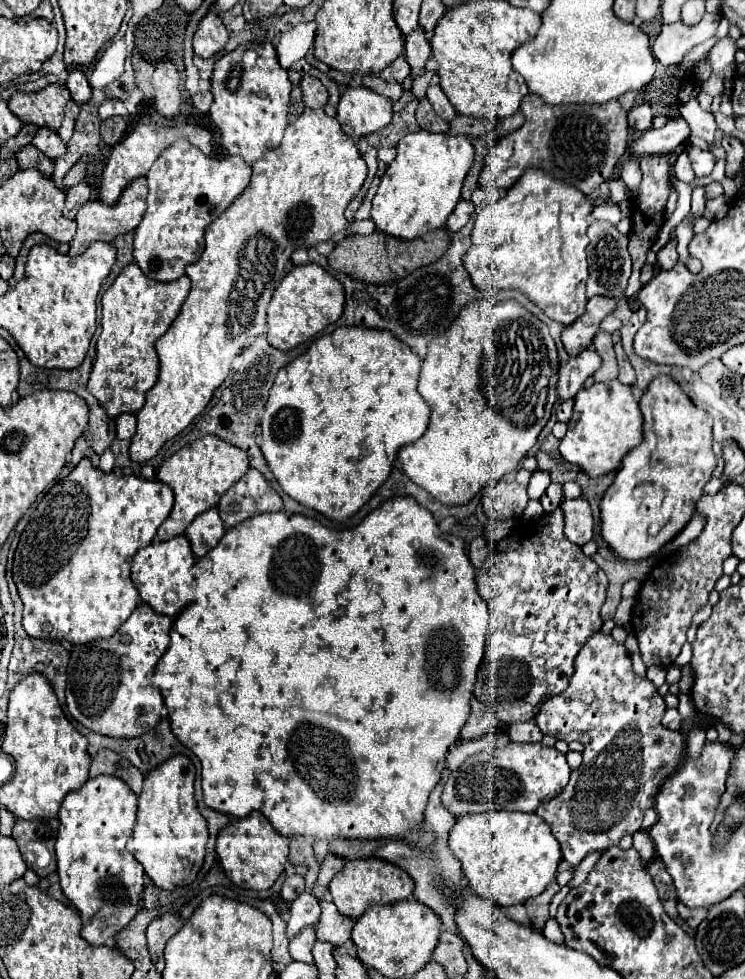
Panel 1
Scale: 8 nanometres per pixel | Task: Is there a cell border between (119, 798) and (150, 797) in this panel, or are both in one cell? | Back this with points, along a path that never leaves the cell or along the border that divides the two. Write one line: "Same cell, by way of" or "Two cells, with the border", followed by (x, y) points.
Two cells, with the border (139, 796), (137, 819), (134, 823), (127, 848), (136, 858), (136, 861), (141, 863), (145, 873)

